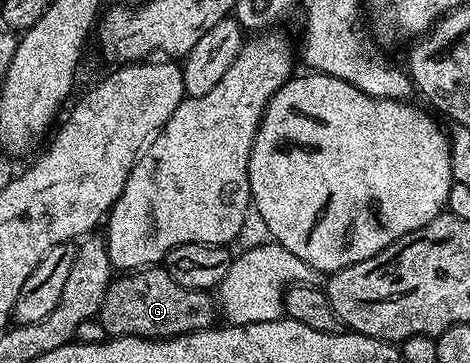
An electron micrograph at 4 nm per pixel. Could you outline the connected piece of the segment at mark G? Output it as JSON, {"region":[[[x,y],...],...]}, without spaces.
{"region":[[[153,266],[129,271],[113,279],[100,307],[100,325],[113,336],[147,336],[167,338],[185,336],[213,327],[218,308],[207,291],[178,286],[163,267]]]}

